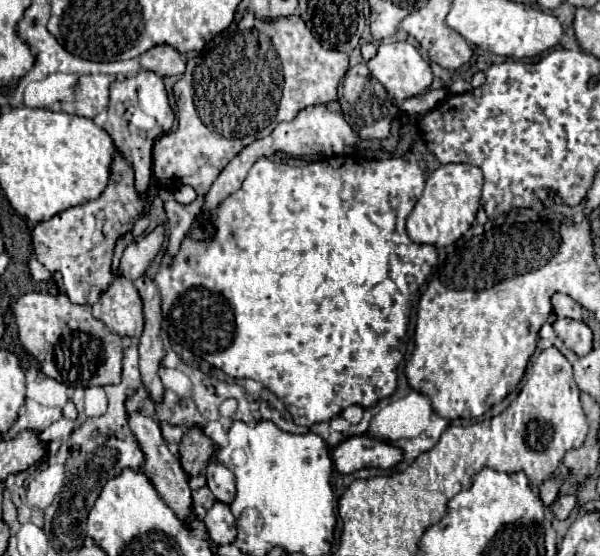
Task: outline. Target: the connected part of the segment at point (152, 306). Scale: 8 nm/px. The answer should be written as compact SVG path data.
M142 276L134 280L134 286L140 292L140 298L144 302L144 332L140 336L140 374L144 388L148 392L148 398L152 402L162 402L164 386L160 382L158 370L162 366L164 358L164 346L160 338L160 294L154 282L148 276Z

